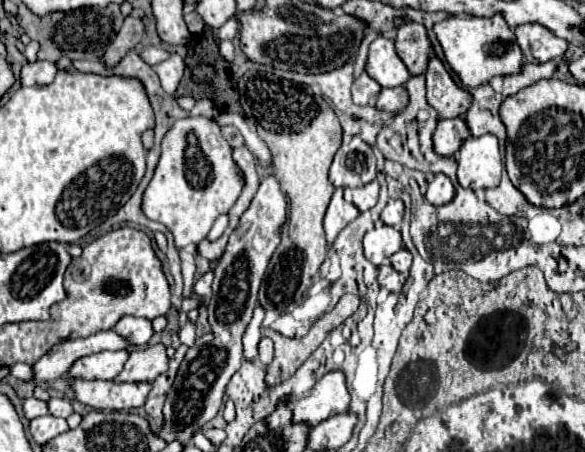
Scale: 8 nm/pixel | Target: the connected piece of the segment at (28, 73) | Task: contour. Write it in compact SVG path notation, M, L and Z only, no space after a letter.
M38 60L38 62L30 62L22 68L20 80L22 86L36 86L36 84L50 84L56 76L58 68L56 64L48 62L48 60Z

